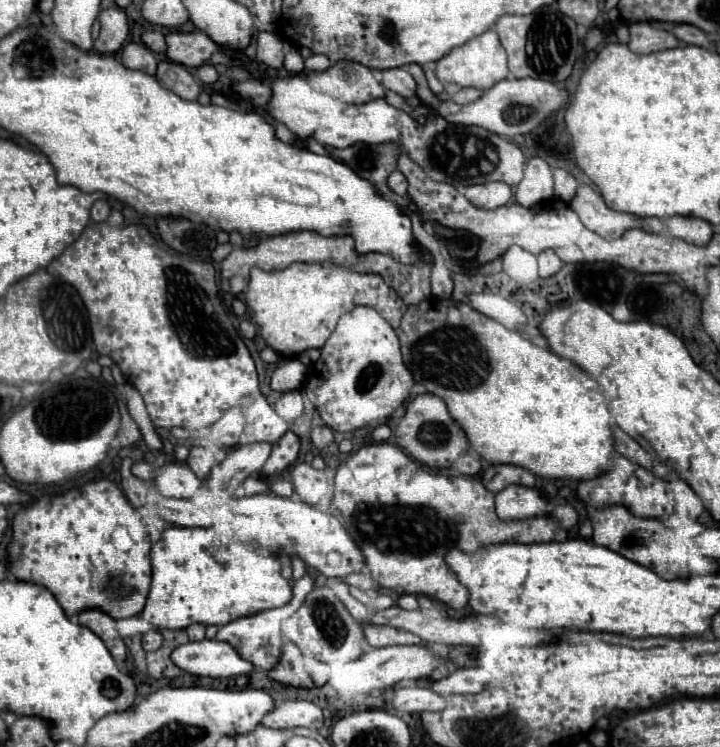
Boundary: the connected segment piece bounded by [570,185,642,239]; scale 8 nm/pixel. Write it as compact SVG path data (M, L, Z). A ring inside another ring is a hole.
M580 185L578 195L570 207L578 213L580 221L604 239L618 239L624 231L642 227L642 219L630 213L614 211L604 205L600 193L590 185Z

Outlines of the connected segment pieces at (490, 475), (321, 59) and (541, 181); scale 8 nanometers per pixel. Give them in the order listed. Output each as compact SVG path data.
M490 465L482 473L482 483L492 493L498 493L506 485L512 485L512 483L536 487L536 475L524 467L518 467L518 465Z
M310 55L306 59L306 69L308 71L326 71L330 67L330 61L326 55Z
M534 157L528 161L524 179L516 187L516 201L522 207L534 207L542 199L550 199L550 197L554 197L552 169L544 159Z

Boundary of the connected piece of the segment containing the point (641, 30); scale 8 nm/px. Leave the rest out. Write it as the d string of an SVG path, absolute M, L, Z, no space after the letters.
M632 23L630 25L630 51L634 53L656 53L656 51L666 51L666 49L676 49L680 45L680 39L666 31L666 29L656 29L650 23Z

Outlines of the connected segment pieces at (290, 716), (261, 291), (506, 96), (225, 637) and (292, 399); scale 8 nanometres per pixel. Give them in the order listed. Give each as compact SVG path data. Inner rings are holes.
M284 701L262 719L262 725L272 729L292 729L292 727L320 729L324 725L324 717L322 709L310 701Z
M292 263L282 271L262 271L254 267L250 273L246 303L254 311L254 321L260 327L266 345L282 359L292 359L308 349L324 347L334 333L338 319L356 305L376 309L394 329L406 311L406 303L380 275L356 273L348 267L320 263Z
M412 63L406 69L414 77L414 81L418 81L416 97L434 115L442 115L448 123L454 123L454 125L476 125L476 127L488 129L502 137L514 137L514 135L534 131L546 117L550 117L554 111L558 111L568 99L568 93L564 89L558 89L554 83L546 83L542 79L502 79L492 89L488 89L478 101L468 103L468 105L456 105L454 101L438 99L430 91L420 65Z
M268 609L268 611L262 611L258 615L242 617L242 619L236 619L236 621L230 621L230 623L218 627L216 639L230 643L236 649L236 653L242 659L250 661L254 667L264 669L264 671L270 671L270 669L274 669L278 665L280 655L282 655L280 623L282 623L284 617L286 617L286 611L284 609Z
M300 391L282 393L282 397L276 401L274 409L276 409L276 413L278 413L284 421L288 421L288 423L296 421L296 419L304 413L304 399L302 399L302 393L300 393Z

